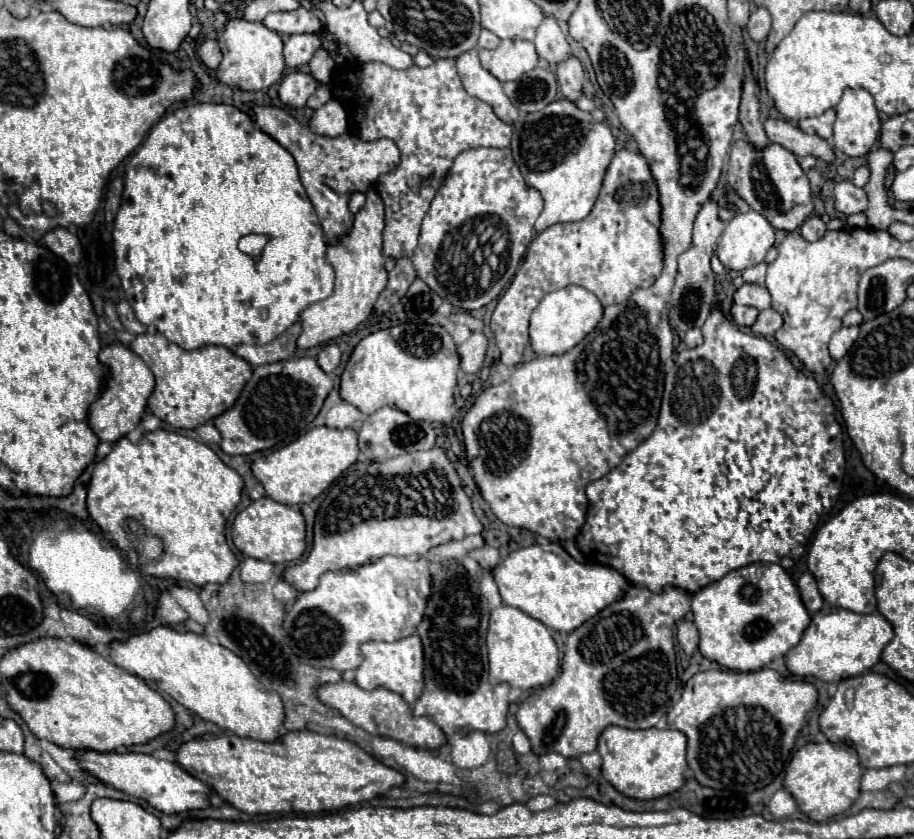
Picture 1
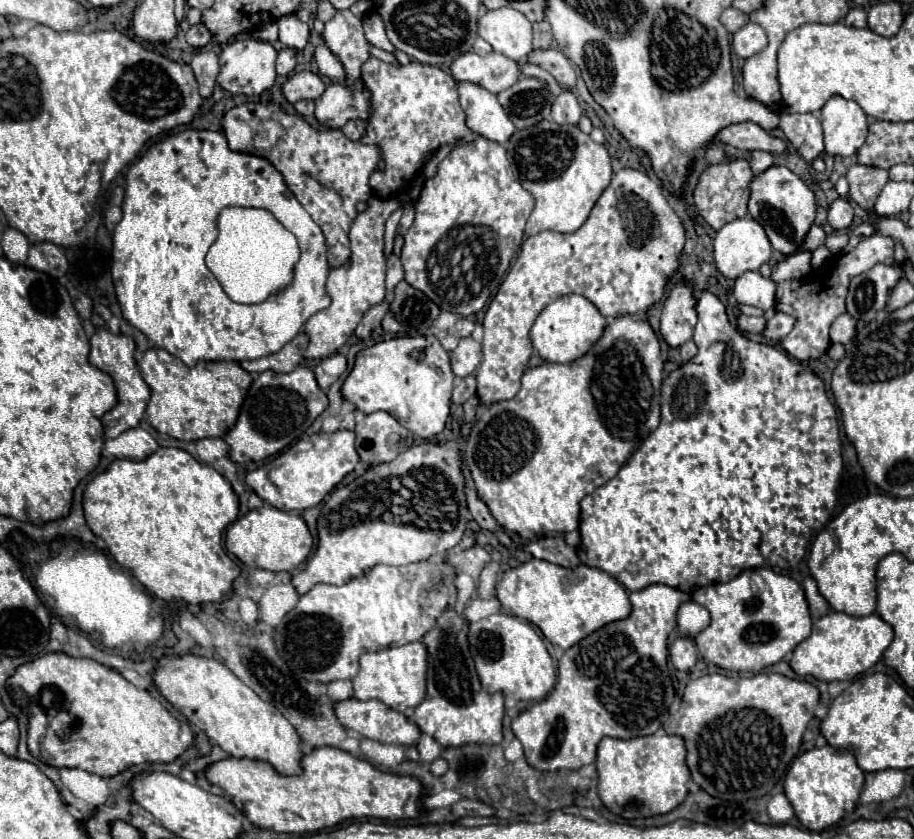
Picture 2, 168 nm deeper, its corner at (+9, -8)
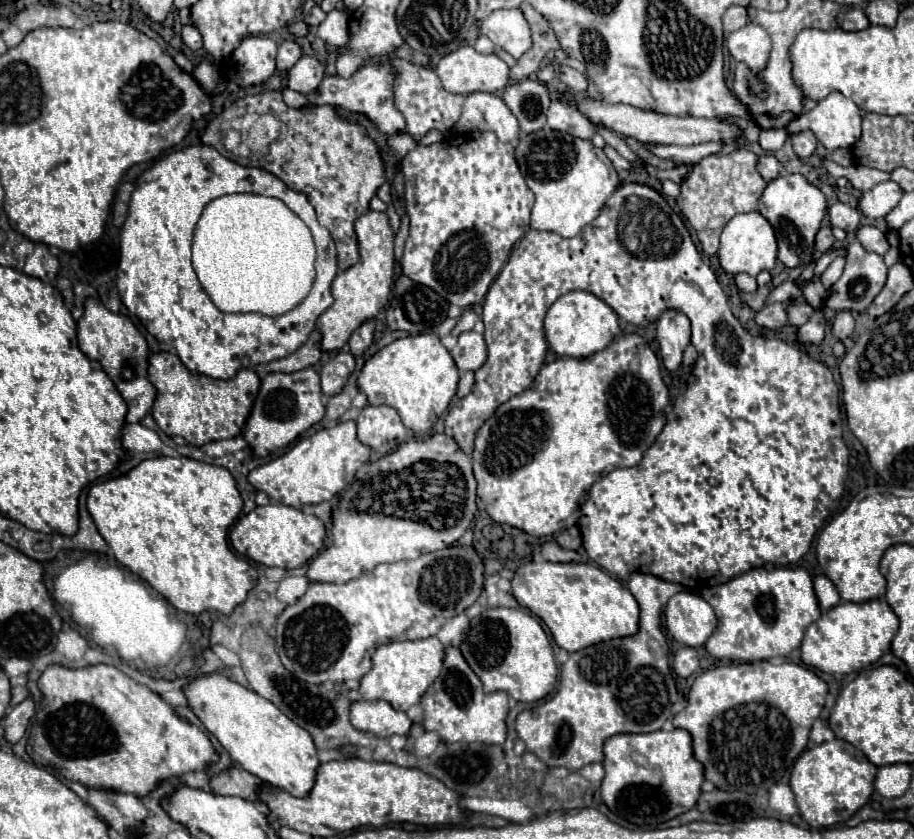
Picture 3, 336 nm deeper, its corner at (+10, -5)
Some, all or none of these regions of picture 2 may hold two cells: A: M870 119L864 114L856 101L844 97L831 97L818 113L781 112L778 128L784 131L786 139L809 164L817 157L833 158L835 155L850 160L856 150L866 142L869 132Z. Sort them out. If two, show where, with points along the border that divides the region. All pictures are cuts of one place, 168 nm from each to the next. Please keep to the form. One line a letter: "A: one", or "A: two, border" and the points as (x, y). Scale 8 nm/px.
A: two, border (818, 113), (822, 132), (825, 150)

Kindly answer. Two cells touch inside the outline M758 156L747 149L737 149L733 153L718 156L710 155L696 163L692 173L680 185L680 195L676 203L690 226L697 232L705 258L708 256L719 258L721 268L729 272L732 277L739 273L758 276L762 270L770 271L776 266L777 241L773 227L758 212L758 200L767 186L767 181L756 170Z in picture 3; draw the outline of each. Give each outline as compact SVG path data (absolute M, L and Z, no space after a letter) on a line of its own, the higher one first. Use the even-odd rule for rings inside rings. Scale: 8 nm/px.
M739 148L724 156L706 156L695 164L690 176L680 185L681 191L676 203L690 226L697 232L705 258L715 257L723 226L733 216L758 211L758 200L767 181L756 170L757 159L758 156L753 152Z
M758 211L741 213L733 216L725 226L720 235L720 246L715 258L719 258L721 268L729 272L732 277L739 273L747 273L751 276L758 276L762 270L770 271L776 266L777 241L773 227Z

